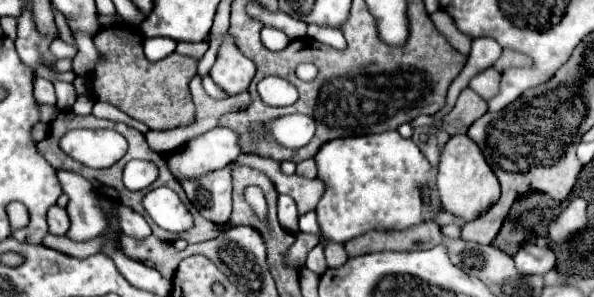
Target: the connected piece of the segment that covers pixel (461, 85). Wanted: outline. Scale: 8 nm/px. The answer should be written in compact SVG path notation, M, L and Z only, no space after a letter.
M476 38L472 42L472 52L470 52L470 58L464 66L464 70L460 72L460 76L450 84L450 90L448 90L448 108L440 110L436 116L444 116L456 102L458 94L468 86L468 82L482 70L490 68L502 54L502 48L496 40L492 38Z

